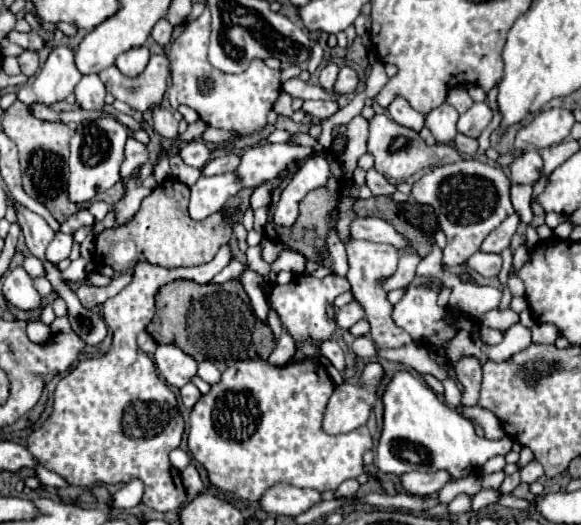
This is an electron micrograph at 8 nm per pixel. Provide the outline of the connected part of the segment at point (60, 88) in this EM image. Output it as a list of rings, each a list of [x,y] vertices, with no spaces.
[[[59,46],[49,54],[37,78],[31,84],[19,88],[17,98],[27,106],[35,102],[51,106],[65,100],[75,90],[79,78],[81,74],[73,62],[73,50],[67,46]]]

